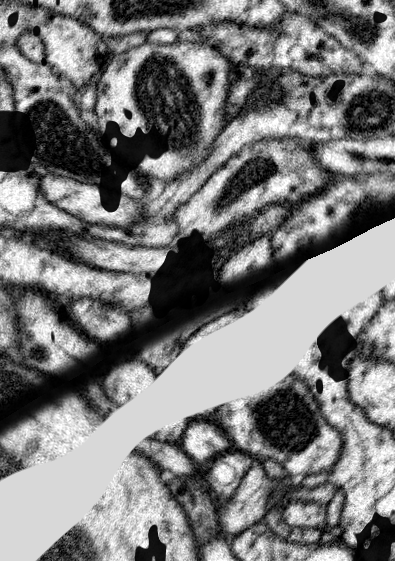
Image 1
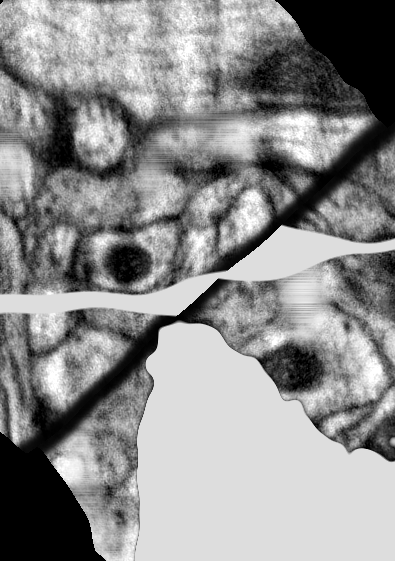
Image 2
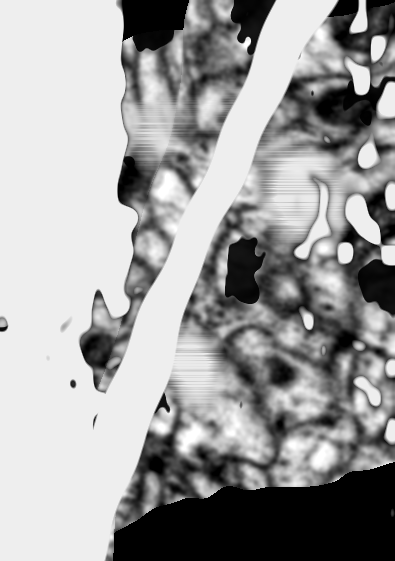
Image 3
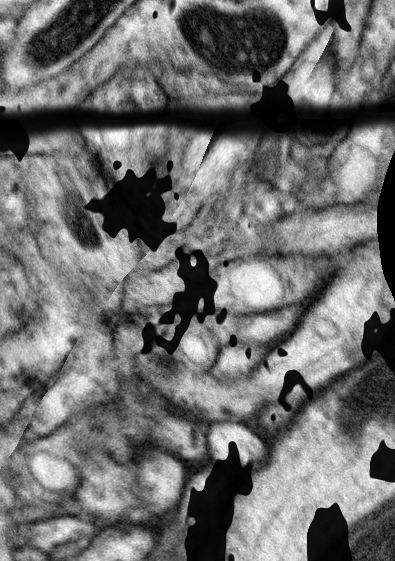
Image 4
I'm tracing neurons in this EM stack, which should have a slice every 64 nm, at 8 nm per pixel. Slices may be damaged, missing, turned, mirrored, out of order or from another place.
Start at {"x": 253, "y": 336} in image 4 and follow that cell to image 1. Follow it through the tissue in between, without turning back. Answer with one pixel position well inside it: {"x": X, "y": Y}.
{"x": 105, "y": 324}

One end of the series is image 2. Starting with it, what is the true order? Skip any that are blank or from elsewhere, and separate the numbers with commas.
2, 3, 4, 1

